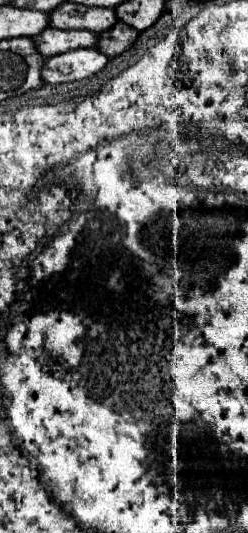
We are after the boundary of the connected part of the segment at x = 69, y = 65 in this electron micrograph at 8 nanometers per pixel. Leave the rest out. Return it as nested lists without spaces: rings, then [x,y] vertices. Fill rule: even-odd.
[[[97,48],[69,50],[53,58],[47,58],[43,68],[43,80],[49,84],[83,80],[101,72],[107,66],[107,62],[109,58]]]

